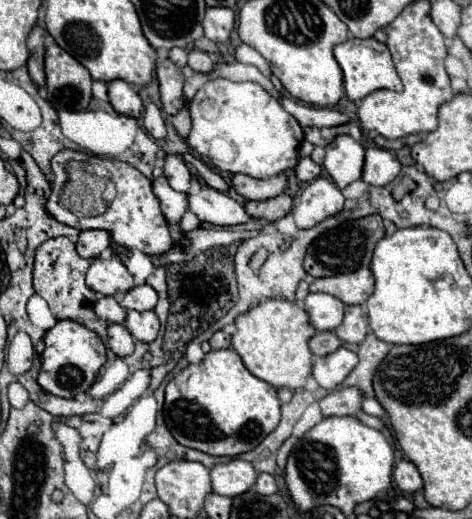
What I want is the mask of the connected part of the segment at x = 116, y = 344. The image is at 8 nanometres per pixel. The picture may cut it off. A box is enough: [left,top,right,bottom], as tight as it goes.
[107,324,135,358]

